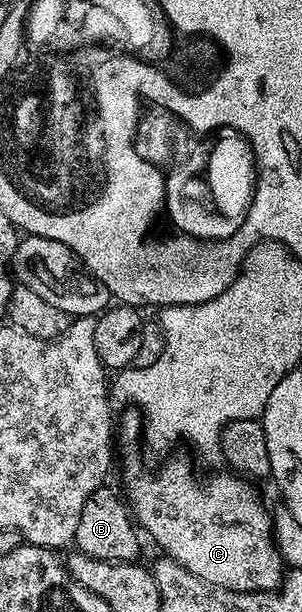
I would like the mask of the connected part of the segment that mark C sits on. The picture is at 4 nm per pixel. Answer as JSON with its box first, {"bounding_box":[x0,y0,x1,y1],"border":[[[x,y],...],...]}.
{"bounding_box":[124,454,283,590],"border":[[[129,454],[125,458],[125,482],[127,484],[124,493],[127,495],[128,505],[131,507],[132,517],[135,519],[136,525],[142,531],[145,530],[162,546],[164,553],[170,558],[174,558],[183,568],[187,568],[195,576],[199,576],[203,580],[207,580],[216,586],[222,586],[228,590],[276,590],[283,581],[283,559],[280,550],[277,549],[277,543],[273,536],[273,519],[270,511],[265,511],[265,506],[261,503],[261,498],[257,495],[257,490],[250,479],[242,476],[234,476],[232,473],[224,472],[225,474],[213,474],[210,478],[196,478],[193,475],[193,466],[185,458],[173,458],[166,466],[161,466],[152,474],[149,470],[144,470],[140,466],[141,462],[135,455]]]}

